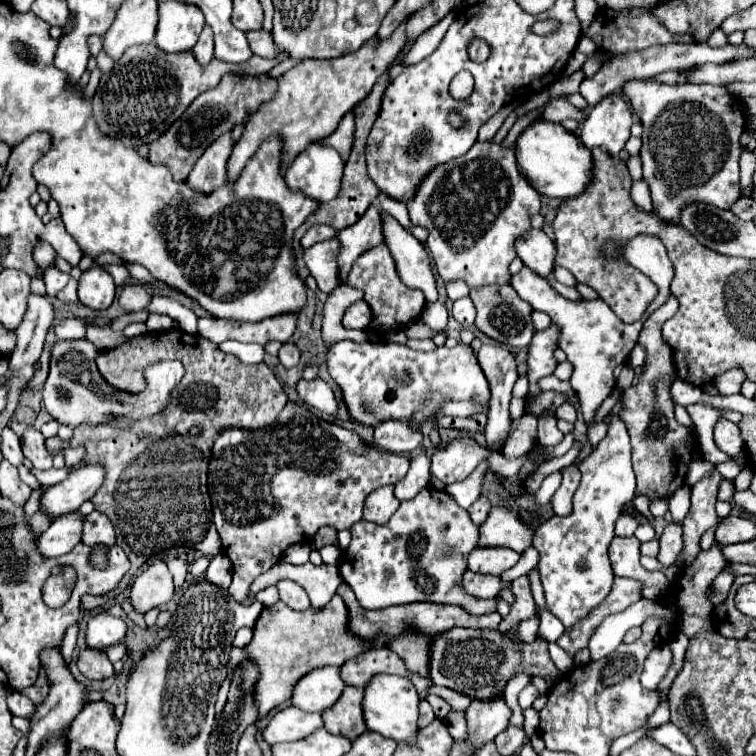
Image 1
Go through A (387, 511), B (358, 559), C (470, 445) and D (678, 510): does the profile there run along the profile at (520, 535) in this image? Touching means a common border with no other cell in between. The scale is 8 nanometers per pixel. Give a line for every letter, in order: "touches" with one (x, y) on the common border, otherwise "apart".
A: apart
B: touches (478, 536)
C: apart
D: apart

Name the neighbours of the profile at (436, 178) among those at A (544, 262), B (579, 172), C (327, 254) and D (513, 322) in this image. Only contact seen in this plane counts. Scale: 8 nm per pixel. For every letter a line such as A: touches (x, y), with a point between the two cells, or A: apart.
A: touches (517, 239)
B: touches (523, 175)
C: apart
D: touches (490, 284)

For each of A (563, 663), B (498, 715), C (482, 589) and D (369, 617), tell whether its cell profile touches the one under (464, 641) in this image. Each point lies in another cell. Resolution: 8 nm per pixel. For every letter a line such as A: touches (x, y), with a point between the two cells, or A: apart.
A: touches (553, 659)
B: touches (486, 700)
C: apart
D: touches (467, 627)

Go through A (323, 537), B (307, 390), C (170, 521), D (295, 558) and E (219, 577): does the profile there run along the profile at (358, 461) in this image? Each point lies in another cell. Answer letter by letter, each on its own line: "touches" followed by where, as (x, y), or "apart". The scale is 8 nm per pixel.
A: touches (323, 528)
B: touches (310, 408)
C: touches (210, 462)
D: touches (291, 547)
E: touches (231, 568)

